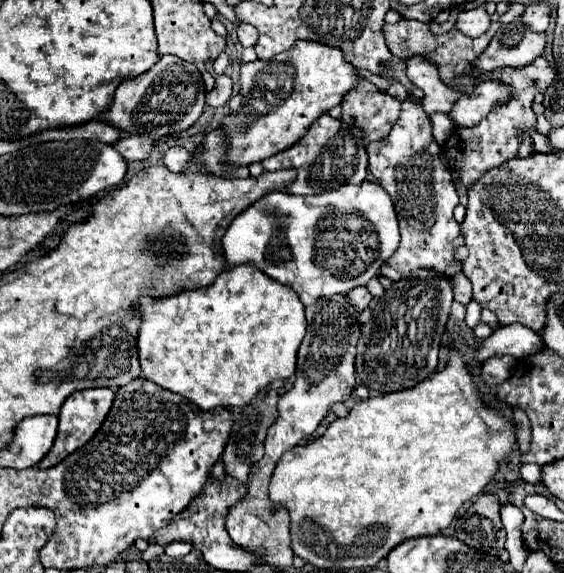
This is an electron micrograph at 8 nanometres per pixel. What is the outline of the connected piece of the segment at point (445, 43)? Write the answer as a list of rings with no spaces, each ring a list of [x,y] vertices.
[[[401,19],[399,23],[395,25],[383,25],[383,35],[385,35],[385,41],[387,41],[387,47],[389,51],[395,55],[395,57],[401,57],[401,59],[407,59],[411,55],[423,55],[427,59],[431,59],[433,63],[439,65],[439,73],[443,79],[447,79],[447,83],[459,75],[459,73],[471,73],[471,67],[469,63],[473,59],[477,59],[477,55],[481,55],[485,51],[485,47],[489,45],[496,32],[498,31],[501,23],[499,21],[492,22],[489,29],[481,37],[477,39],[471,39],[467,35],[461,35],[461,31],[457,29],[451,29],[449,33],[445,35],[431,35],[429,31],[429,25],[425,23],[419,23],[419,21],[407,21],[407,19]]]

